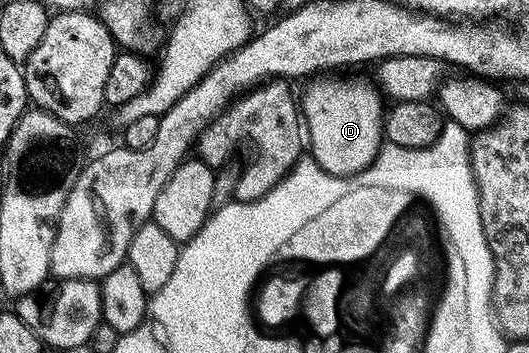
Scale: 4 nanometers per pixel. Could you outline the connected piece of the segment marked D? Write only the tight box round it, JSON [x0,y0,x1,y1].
[301,78,385,176]

